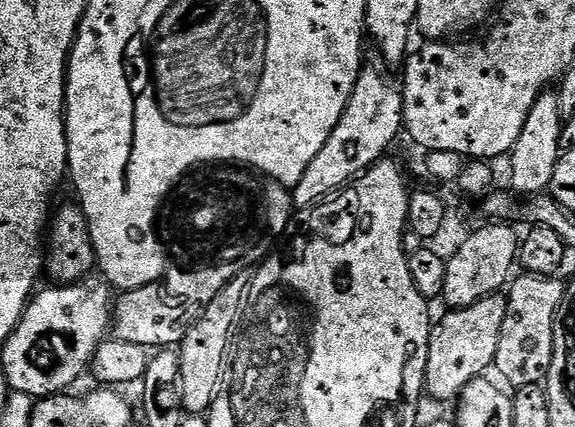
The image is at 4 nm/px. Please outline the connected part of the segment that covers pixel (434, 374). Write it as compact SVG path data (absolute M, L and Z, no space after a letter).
M497 292L478 300L478 304L449 309L449 314L433 325L424 377L427 397L437 398L440 402L459 399L466 384L493 369L498 352L498 336L502 336L507 307L507 297Z

